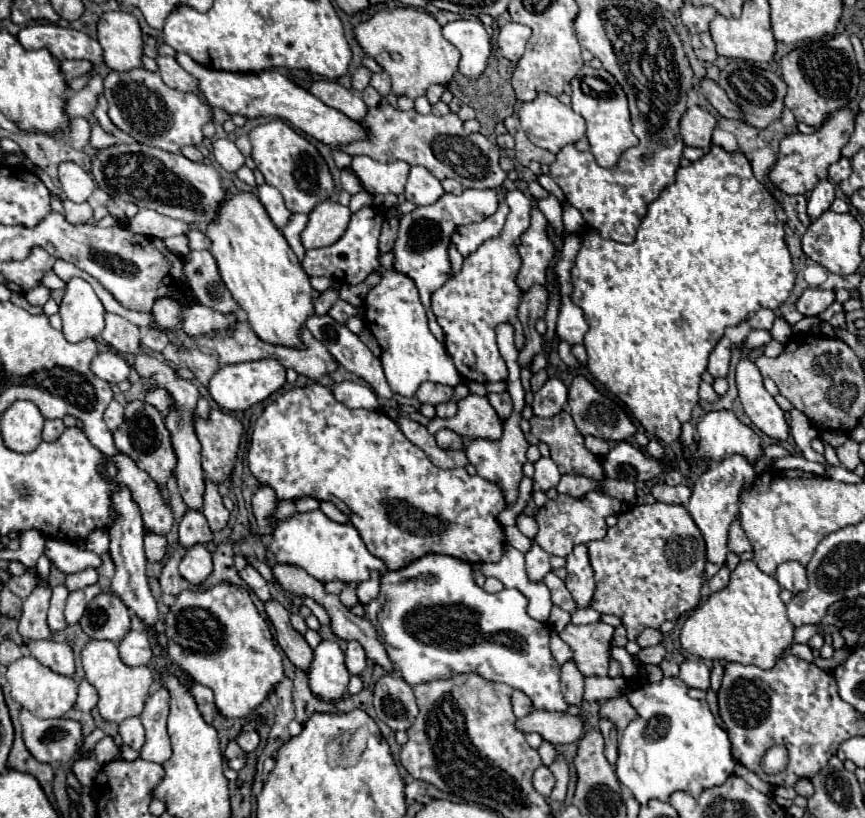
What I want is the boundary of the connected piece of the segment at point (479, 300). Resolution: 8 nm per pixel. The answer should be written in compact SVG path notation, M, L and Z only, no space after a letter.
M510 191L506 195L506 203L510 203L510 213L506 225L498 237L484 241L476 253L464 259L460 273L452 275L436 293L434 293L434 315L438 325L446 335L446 351L452 357L460 377L464 381L504 381L508 377L506 361L502 359L494 329L498 323L512 323L516 331L516 349L520 351L526 343L522 333L522 323L518 321L518 305L522 299L522 289L516 283L516 275L522 267L522 259L518 253L520 235L530 227L530 211L532 201L522 191Z

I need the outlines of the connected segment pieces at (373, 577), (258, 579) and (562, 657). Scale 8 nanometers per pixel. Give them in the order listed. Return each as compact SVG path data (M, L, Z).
M372 571L368 581L362 581L358 585L358 599L362 605L366 605L370 599L374 599L380 591L380 571Z
M246 567L246 569L242 569L240 571L240 577L248 583L248 587L256 593L256 597L260 599L260 601L268 601L270 599L270 589L268 589L268 583L264 581L264 577L254 569L254 567Z
M552 631L552 635L550 635L550 651L560 665L566 663L566 659L570 659L570 653L572 653L570 647L560 639L560 635L556 631Z

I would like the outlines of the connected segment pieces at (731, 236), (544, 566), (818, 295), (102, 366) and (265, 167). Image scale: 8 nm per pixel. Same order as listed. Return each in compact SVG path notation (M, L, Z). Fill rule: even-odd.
M712 147L702 159L690 163L688 167L680 167L676 171L676 181L674 185L668 185L656 201L648 205L648 215L644 215L634 243L618 243L612 239L602 239L600 233L594 227L584 227L580 233L582 237L582 247L576 253L576 261L570 269L570 283L572 283L572 301L584 311L584 319L588 323L588 333L584 335L584 347L588 353L588 371L598 379L608 391L612 391L618 399L622 399L632 415L642 423L648 435L672 443L680 435L682 423L692 419L694 407L700 403L698 397L698 387L702 383L702 373L706 371L708 365L708 355L716 347L716 343L724 337L724 329L730 325L738 325L740 321L748 319L750 313L766 307L776 311L780 303L790 295L794 287L794 271L792 271L792 261L786 243L782 243L784 237L784 225L778 221L774 213L774 197L764 189L762 183L756 181L752 175L752 167L748 165L748 159L736 151L728 153L720 147Z
M534 545L528 553L526 553L526 573L528 579L538 583L544 581L544 577L552 571L550 567L550 555L546 551L542 551L538 545Z
M806 289L802 293L802 297L796 303L796 309L802 315L820 315L822 311L826 311L826 307L830 307L834 303L836 295L834 291L826 291L826 289Z
M104 349L92 361L92 371L108 383L120 383L130 375L130 365L116 351Z
M274 119L270 123L252 129L248 137L252 141L252 159L262 171L266 183L282 193L284 203L292 213L308 215L318 203L322 203L332 195L334 181L328 165L320 157L318 149L302 135L298 135L294 129L290 129L290 125L286 125L280 119Z

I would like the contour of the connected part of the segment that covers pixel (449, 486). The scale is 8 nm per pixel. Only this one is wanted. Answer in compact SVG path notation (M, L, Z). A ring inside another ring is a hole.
M314 383L290 389L264 409L252 429L248 463L250 471L276 491L278 501L304 497L308 489L312 495L330 493L344 501L352 513L362 517L362 527L356 529L368 551L382 559L390 571L398 571L430 553L450 555L466 563L496 563L504 555L506 535L498 523L498 513L506 507L506 499L498 483L468 475L464 467L440 469L432 465L428 455L408 441L388 415L350 409L338 403L324 385Z

